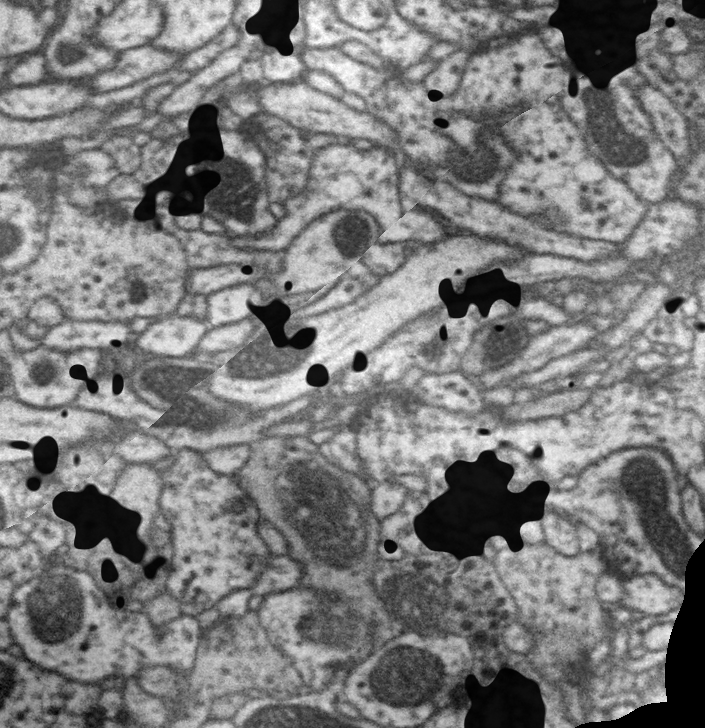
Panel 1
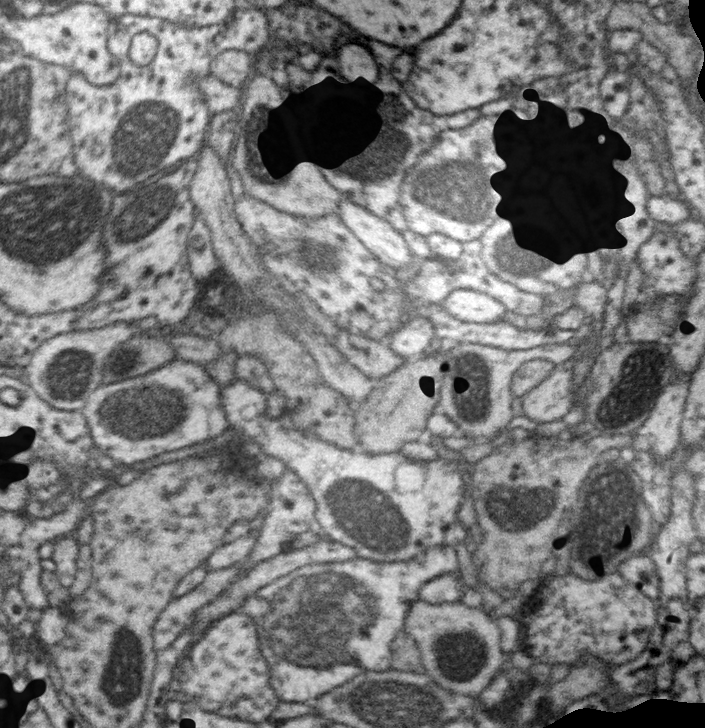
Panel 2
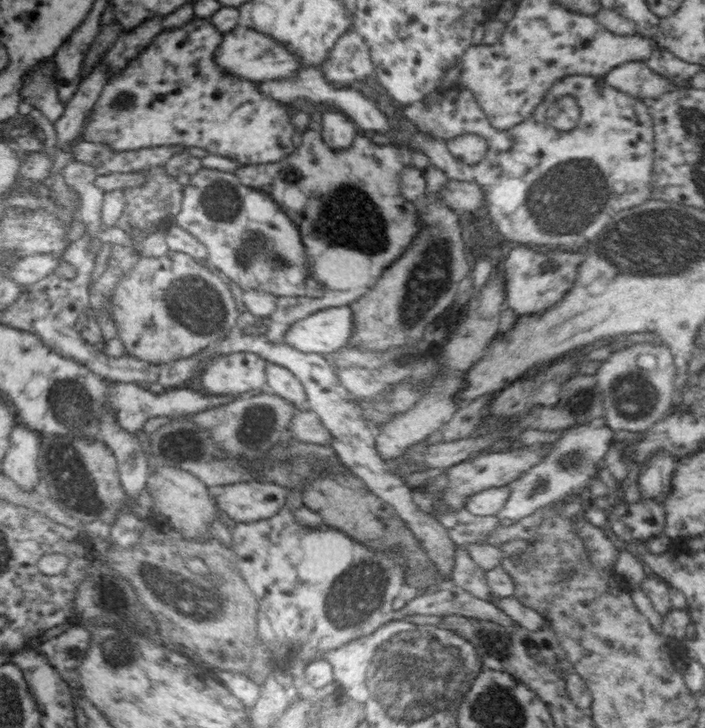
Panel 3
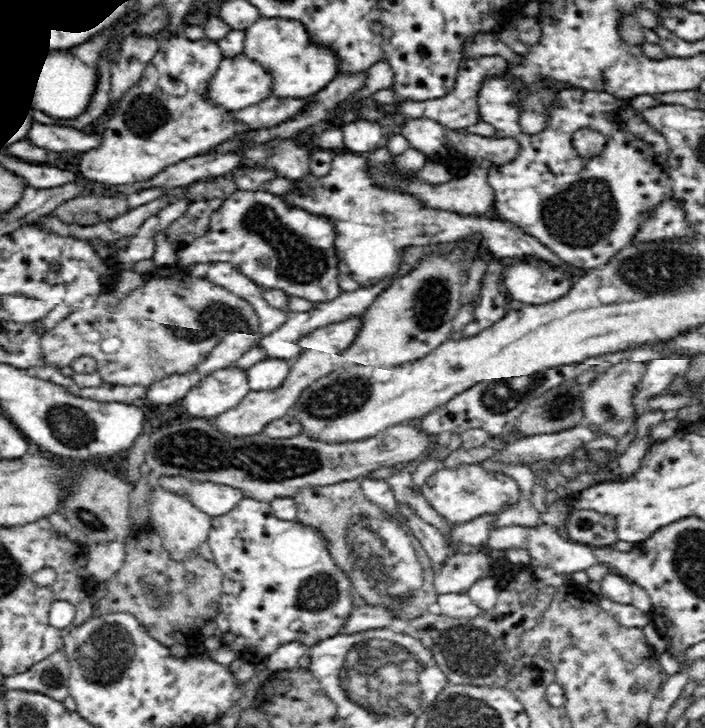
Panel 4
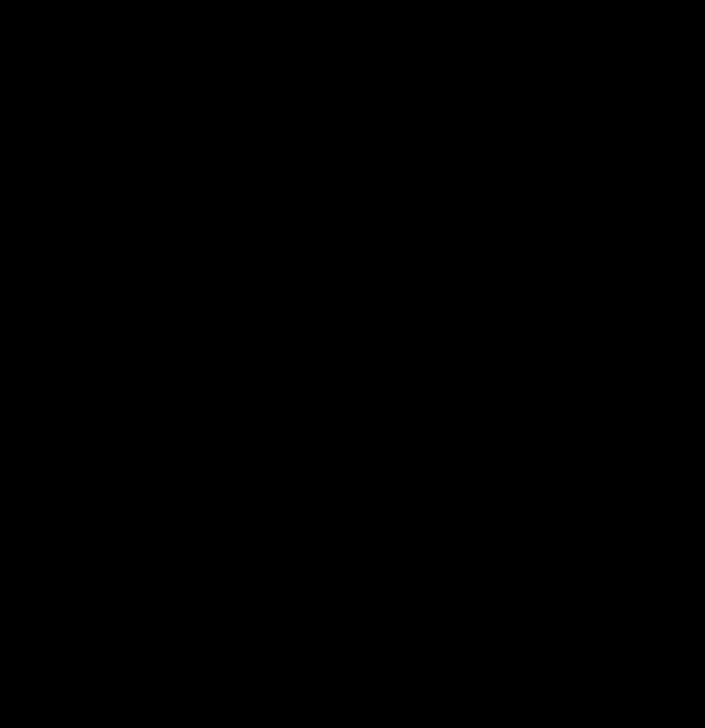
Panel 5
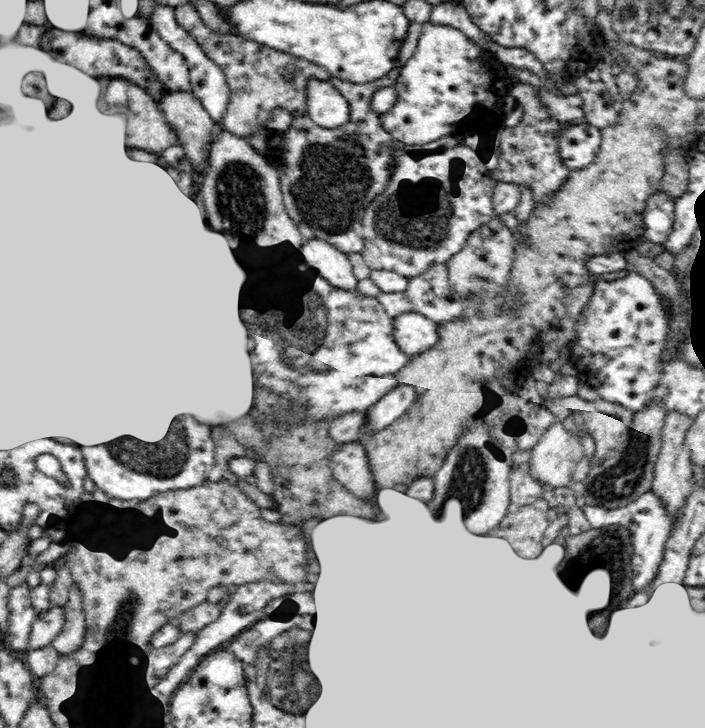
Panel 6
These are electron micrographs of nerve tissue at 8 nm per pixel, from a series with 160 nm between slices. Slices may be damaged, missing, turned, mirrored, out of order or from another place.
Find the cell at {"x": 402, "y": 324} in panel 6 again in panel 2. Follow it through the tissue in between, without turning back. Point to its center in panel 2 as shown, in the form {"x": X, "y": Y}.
{"x": 475, "y": 308}

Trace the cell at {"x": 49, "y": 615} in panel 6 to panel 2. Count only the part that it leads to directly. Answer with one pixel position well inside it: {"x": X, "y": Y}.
{"x": 66, "y": 551}

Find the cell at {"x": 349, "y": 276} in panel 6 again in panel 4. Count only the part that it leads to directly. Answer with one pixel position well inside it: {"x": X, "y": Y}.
{"x": 325, "y": 344}

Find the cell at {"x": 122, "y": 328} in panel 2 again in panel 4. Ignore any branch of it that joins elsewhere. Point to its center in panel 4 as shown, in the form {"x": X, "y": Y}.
{"x": 607, "y": 404}

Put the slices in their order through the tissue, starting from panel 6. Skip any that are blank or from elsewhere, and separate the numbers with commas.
6, 2, 3, 4, 1

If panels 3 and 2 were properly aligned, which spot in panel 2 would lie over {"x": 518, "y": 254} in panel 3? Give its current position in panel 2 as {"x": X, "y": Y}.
{"x": 191, "y": 177}

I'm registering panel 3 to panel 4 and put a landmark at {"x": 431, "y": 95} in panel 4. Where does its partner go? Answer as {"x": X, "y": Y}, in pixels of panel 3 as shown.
{"x": 406, "y": 95}

